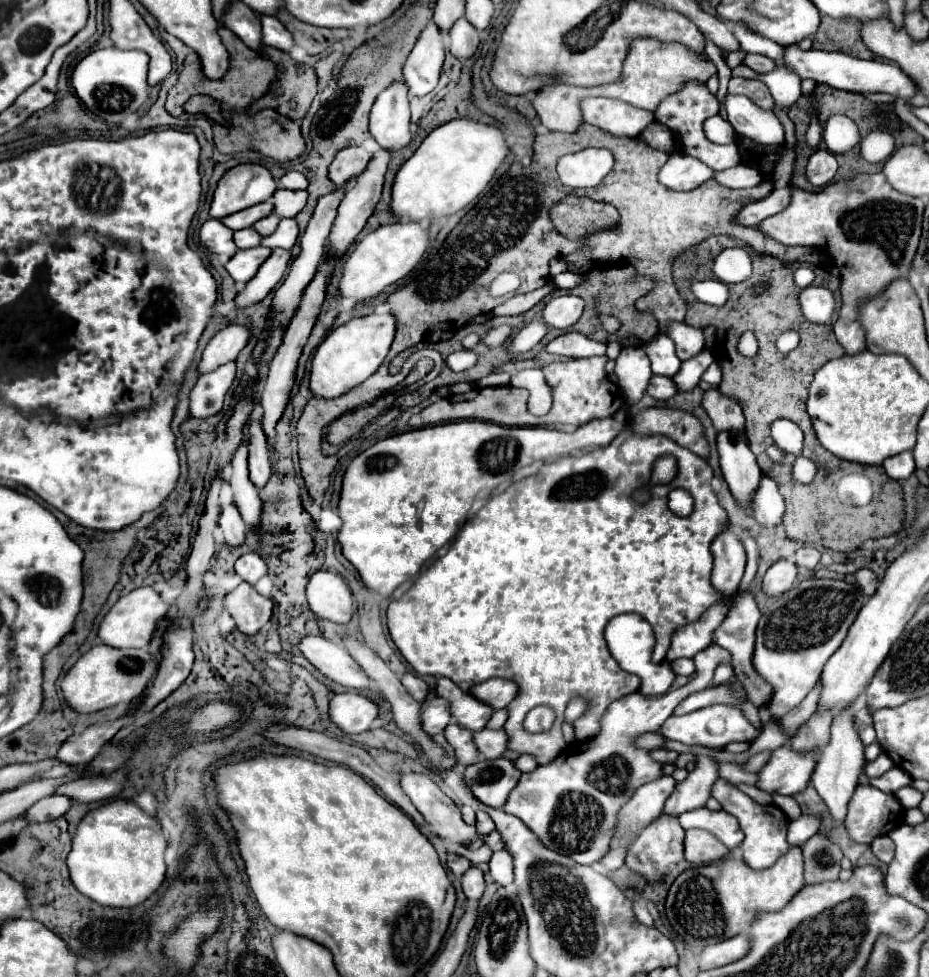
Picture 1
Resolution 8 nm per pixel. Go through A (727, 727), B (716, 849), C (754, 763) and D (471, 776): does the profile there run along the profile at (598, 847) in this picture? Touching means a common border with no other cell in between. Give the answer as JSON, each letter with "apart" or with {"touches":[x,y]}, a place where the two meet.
{"A":{"touches":[664,722]},"B":"apart","C":"apart","D":{"touches":[511,789]}}

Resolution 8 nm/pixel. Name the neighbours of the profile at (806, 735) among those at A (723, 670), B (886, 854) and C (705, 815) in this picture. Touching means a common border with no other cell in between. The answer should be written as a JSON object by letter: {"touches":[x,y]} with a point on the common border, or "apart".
{"A":"apart","B":"apart","C":"apart"}

